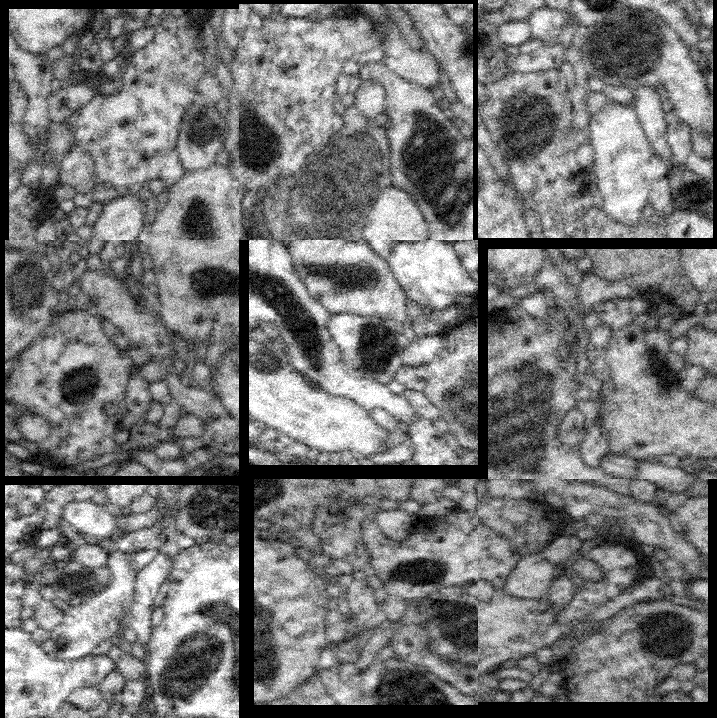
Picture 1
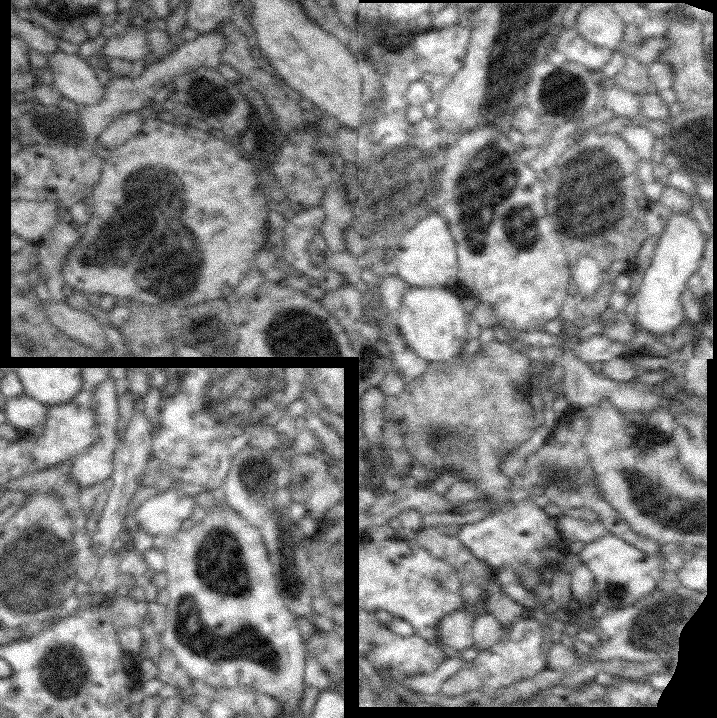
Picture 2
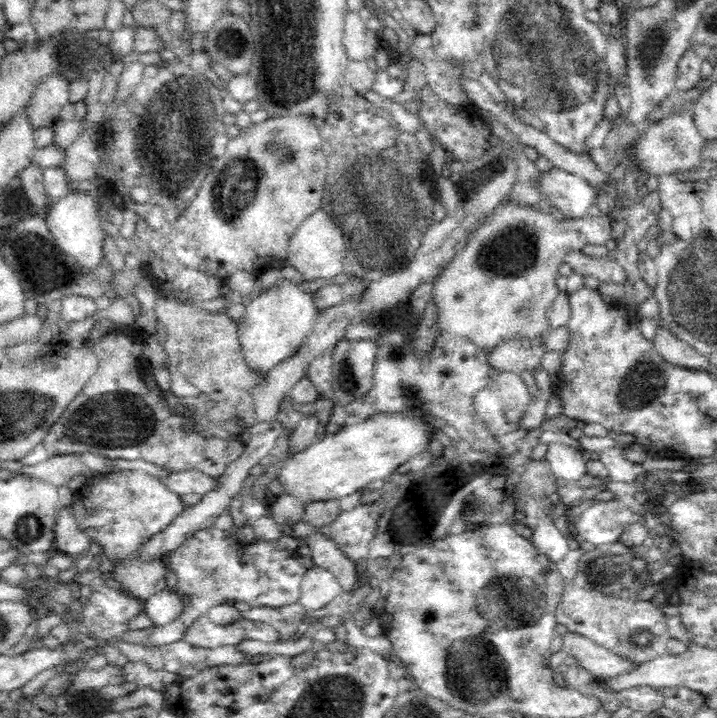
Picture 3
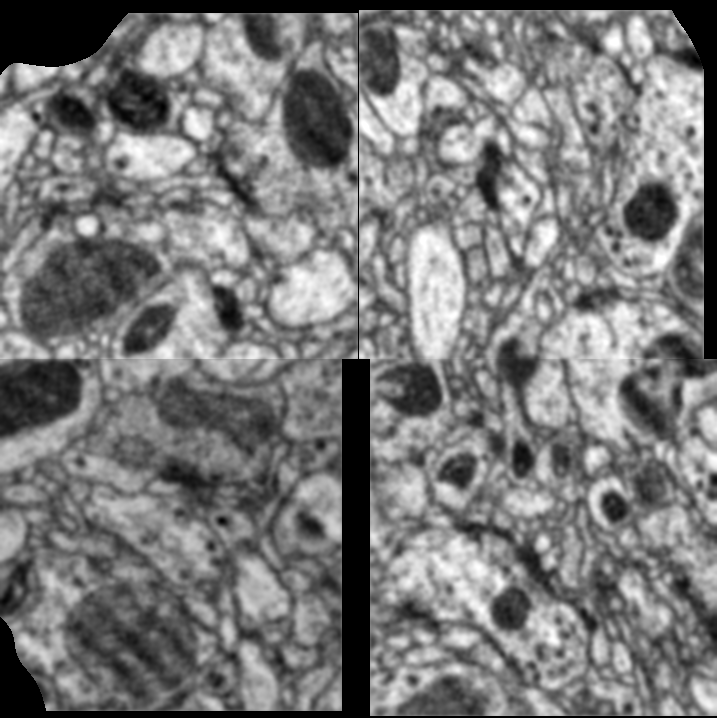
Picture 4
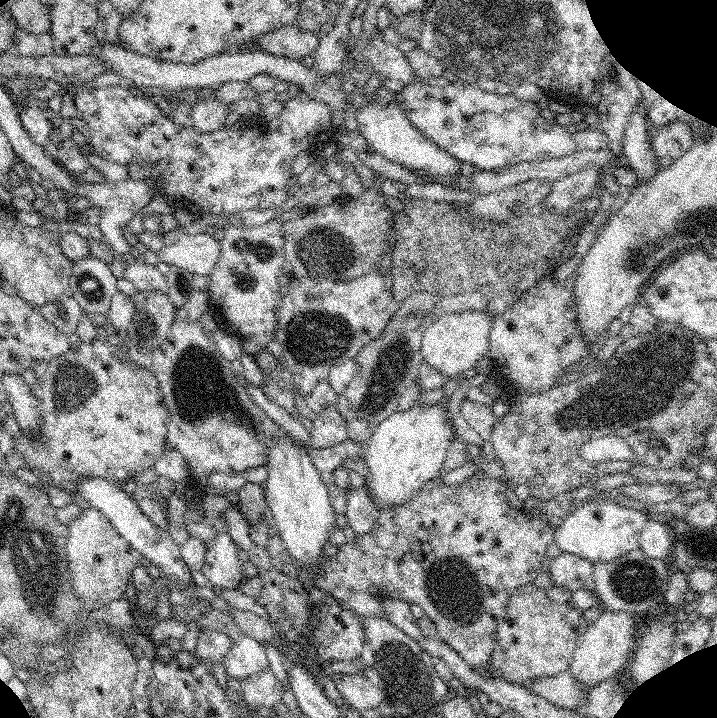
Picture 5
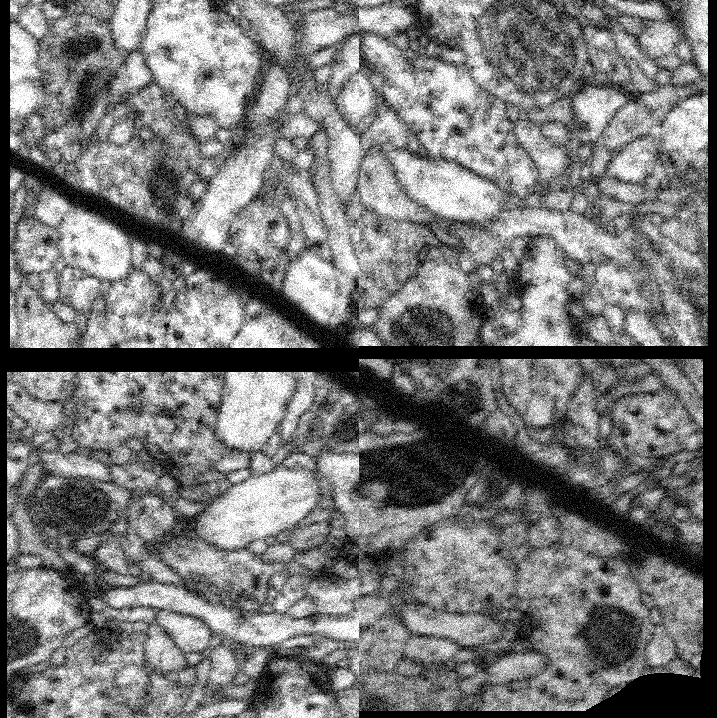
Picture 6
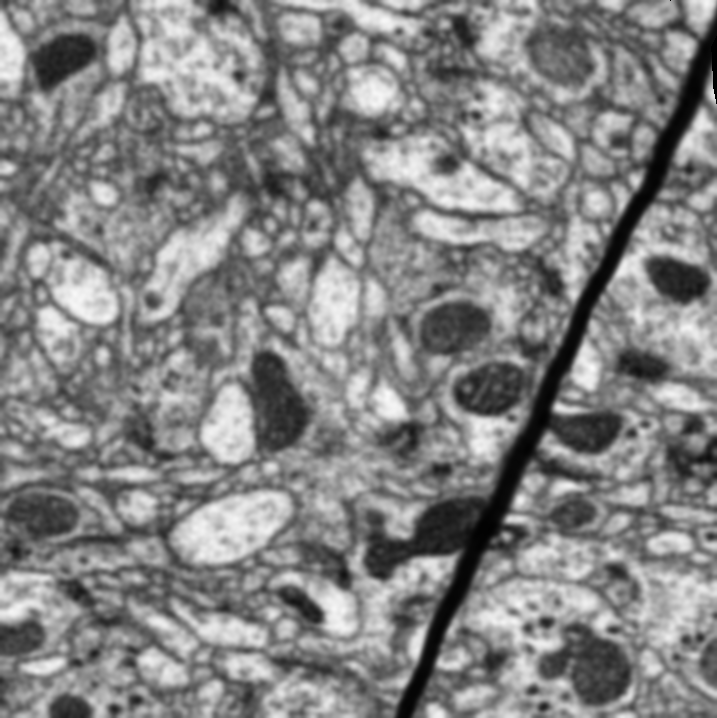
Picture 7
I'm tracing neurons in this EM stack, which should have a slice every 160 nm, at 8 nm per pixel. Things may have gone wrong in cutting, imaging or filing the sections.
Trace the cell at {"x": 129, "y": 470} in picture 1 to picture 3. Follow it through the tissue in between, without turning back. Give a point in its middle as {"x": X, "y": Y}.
{"x": 564, "y": 461}

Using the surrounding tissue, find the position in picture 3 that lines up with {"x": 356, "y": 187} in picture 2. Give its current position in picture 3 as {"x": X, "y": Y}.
{"x": 316, "y": 544}

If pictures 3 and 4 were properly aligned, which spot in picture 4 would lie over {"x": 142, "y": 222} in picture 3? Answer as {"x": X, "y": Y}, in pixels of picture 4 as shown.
{"x": 146, "y": 225}

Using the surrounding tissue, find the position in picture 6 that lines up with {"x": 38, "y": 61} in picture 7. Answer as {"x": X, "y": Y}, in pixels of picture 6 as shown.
{"x": 39, "y": 59}

